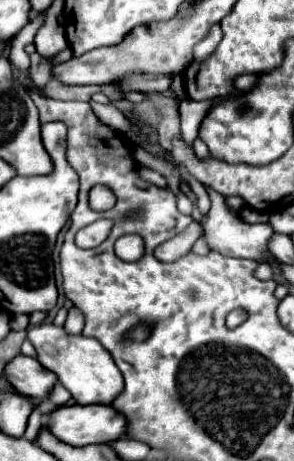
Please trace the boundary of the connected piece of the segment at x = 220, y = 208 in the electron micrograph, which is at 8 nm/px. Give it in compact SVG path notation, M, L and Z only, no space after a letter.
M206 187L211 200L211 211L207 221L203 223L203 237L207 239L211 249L217 249L223 255L229 257L241 257L241 259L253 259L259 263L269 261L273 255L269 251L269 241L273 237L273 227L269 223L257 223L257 225L249 225L243 223L235 213L229 211L229 207L225 205L225 198L221 193L217 193L215 189Z

